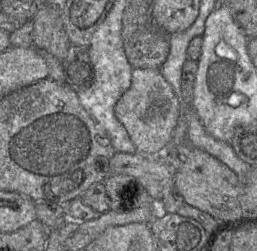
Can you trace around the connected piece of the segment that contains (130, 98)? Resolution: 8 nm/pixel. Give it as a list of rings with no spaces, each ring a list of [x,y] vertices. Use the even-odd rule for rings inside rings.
[[[134,68],[131,86],[116,103],[114,113],[127,130],[137,153],[146,156],[162,156],[171,148],[172,134],[183,113],[183,103],[177,98],[160,69]]]

